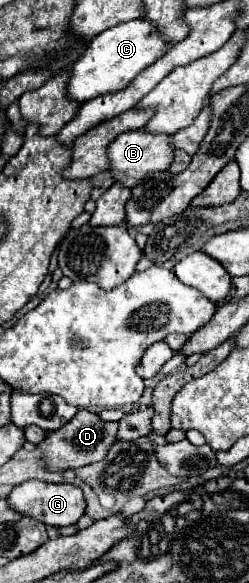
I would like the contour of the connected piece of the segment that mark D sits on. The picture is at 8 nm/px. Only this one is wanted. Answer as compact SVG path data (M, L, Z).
M79 410L73 420L69 420L63 428L47 434L47 438L39 444L45 450L45 462L51 470L69 470L99 462L107 456L111 444L117 440L117 422L103 422L97 412Z

